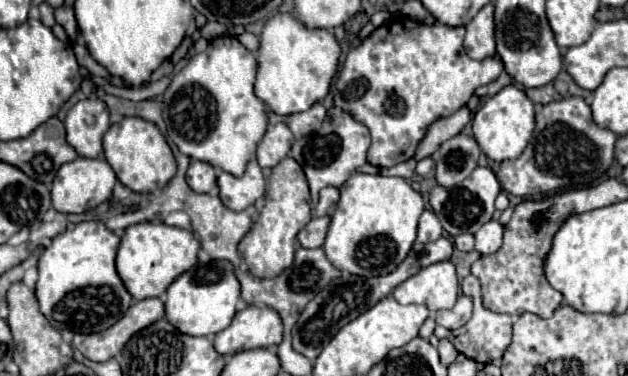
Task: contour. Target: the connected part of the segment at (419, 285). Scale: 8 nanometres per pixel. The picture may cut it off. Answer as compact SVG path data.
M450 260L430 264L398 284L392 296L400 304L426 304L430 310L452 308L458 298L456 268Z

